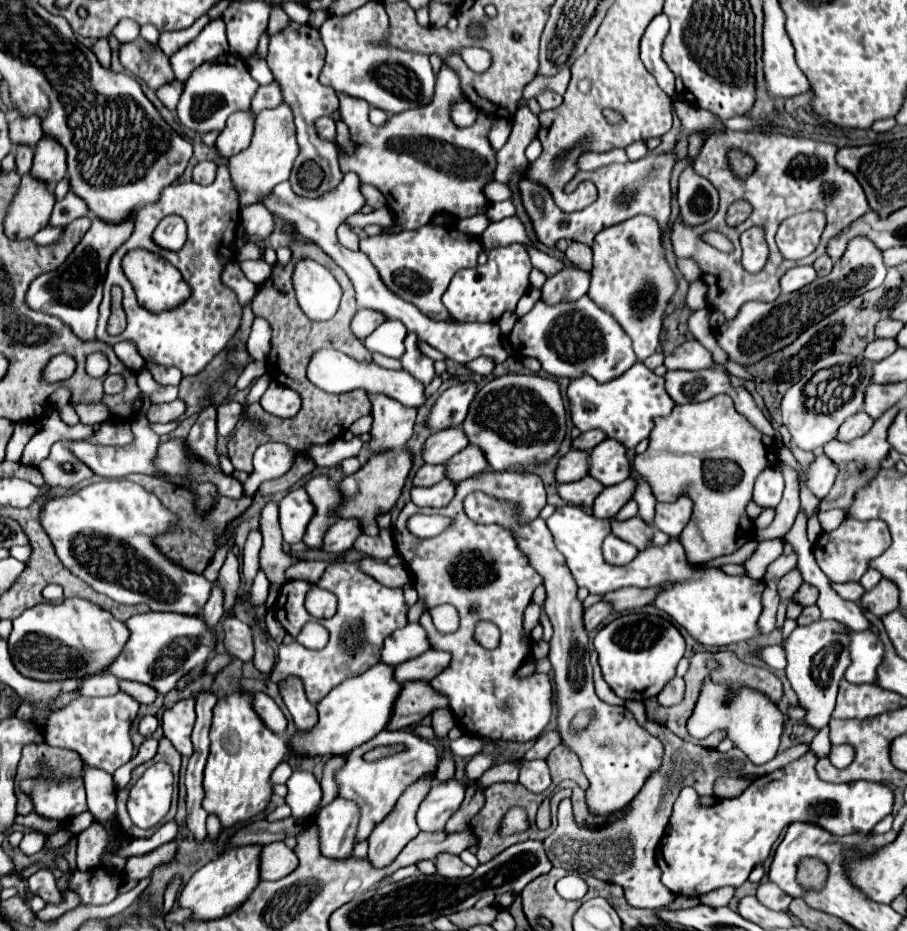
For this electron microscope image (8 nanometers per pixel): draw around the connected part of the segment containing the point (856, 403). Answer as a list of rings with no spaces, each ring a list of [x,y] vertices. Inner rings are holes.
[[[832,354],[832,366],[836,366],[836,364],[860,364],[860,366],[862,366],[862,374],[860,374],[860,384],[854,388],[854,396],[852,396],[840,410],[836,410],[834,414],[824,416],[824,414],[816,414],[816,412],[812,412],[812,410],[806,410],[802,388],[804,388],[804,384],[808,382],[810,372],[808,372],[806,376],[802,376],[796,384],[792,384],[792,386],[786,390],[784,398],[782,398],[782,406],[780,406],[782,424],[784,424],[784,426],[788,428],[788,432],[792,434],[792,442],[794,442],[798,448],[802,448],[802,450],[816,450],[816,448],[828,444],[830,440],[834,440],[834,436],[836,436],[840,424],[842,424],[848,416],[856,414],[856,412],[862,408],[862,404],[864,404],[864,388],[870,384],[870,376],[872,376],[872,366],[874,366],[874,364],[868,362],[868,360],[864,360],[864,358],[854,358],[854,356],[846,356],[846,354]]]

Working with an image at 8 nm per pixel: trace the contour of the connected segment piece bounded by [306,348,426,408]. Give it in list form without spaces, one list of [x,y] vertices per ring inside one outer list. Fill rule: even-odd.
[[[332,348],[314,352],[314,356],[310,358],[306,374],[308,374],[308,378],[314,386],[318,386],[318,388],[322,388],[324,392],[330,392],[330,394],[344,394],[344,392],[352,392],[352,390],[364,390],[364,392],[374,396],[374,394],[382,392],[382,394],[398,400],[400,404],[414,406],[414,408],[418,408],[426,402],[424,386],[416,378],[412,378],[406,370],[386,370],[386,368],[376,366],[374,362],[352,360],[344,352],[338,352],[338,350],[332,350]]]

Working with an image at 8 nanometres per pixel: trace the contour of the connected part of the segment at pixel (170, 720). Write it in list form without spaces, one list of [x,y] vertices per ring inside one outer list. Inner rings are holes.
[[[184,698],[184,700],[176,702],[172,708],[164,710],[164,716],[162,716],[164,736],[174,744],[174,748],[182,756],[190,756],[192,754],[190,732],[192,732],[194,720],[196,720],[194,698]]]

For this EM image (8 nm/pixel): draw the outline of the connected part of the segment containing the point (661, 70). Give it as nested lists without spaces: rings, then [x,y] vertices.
[[[658,14],[646,28],[642,40],[640,40],[640,58],[646,66],[648,72],[652,72],[652,76],[656,78],[658,86],[670,96],[676,98],[676,90],[674,90],[674,74],[672,70],[666,66],[666,62],[662,59],[662,45],[664,38],[668,34],[668,16],[666,14]]]

